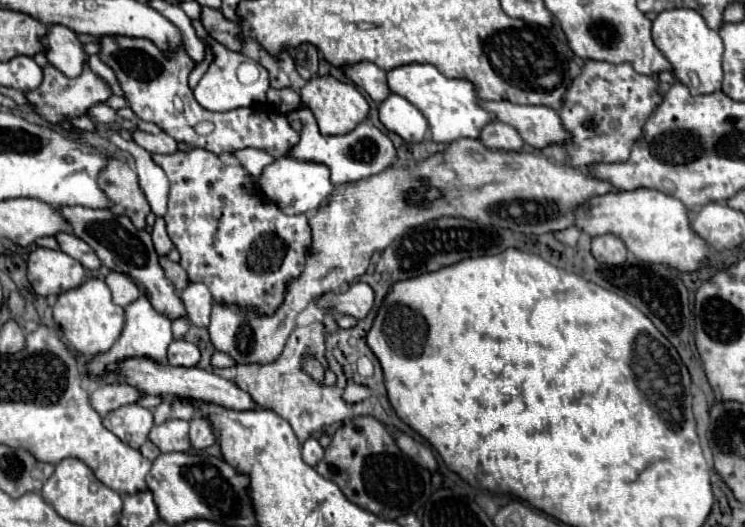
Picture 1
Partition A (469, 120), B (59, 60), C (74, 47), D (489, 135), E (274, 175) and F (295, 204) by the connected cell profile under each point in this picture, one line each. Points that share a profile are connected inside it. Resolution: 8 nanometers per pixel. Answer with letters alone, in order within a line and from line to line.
A
B C
D
E F

